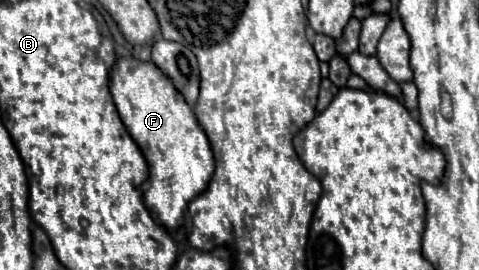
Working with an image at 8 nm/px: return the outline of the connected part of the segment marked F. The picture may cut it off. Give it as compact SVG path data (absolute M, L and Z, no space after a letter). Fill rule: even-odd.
M118 58L118 62L114 64L114 68L110 72L110 92L114 96L118 114L124 122L126 130L130 132L134 142L140 146L140 150L148 162L148 168L150 168L150 180L142 188L142 200L156 224L160 224L160 226L164 224L164 228L168 232L176 232L184 222L184 212L186 212L188 204L196 196L206 192L206 188L212 180L214 154L212 154L210 142L208 142L204 130L200 128L192 108L186 104L184 96L174 88L174 84L152 62L140 62L136 58Z

